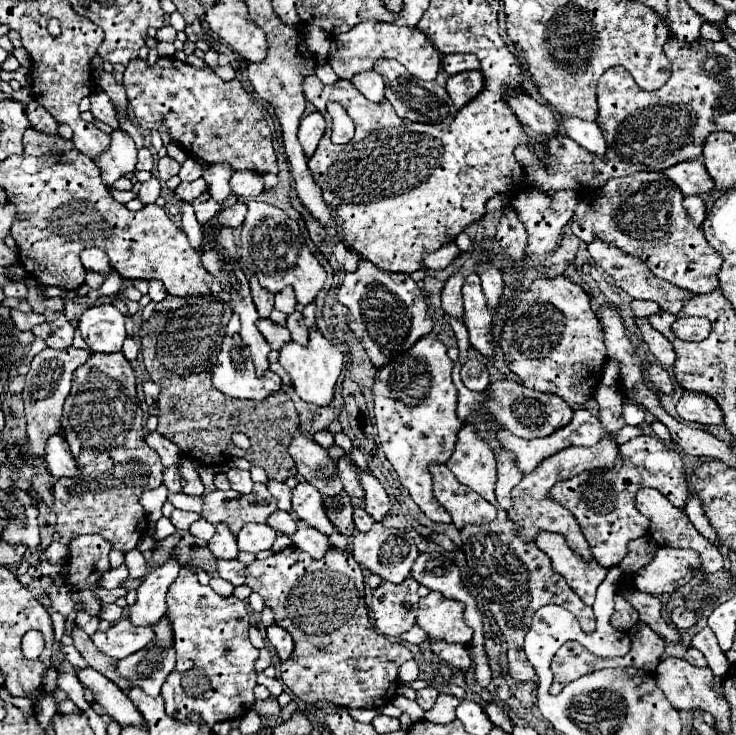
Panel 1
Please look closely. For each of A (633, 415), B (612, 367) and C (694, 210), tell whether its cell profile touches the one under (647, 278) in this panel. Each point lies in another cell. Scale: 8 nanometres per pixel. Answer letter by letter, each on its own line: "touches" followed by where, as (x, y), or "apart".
A: apart
B: apart
C: apart

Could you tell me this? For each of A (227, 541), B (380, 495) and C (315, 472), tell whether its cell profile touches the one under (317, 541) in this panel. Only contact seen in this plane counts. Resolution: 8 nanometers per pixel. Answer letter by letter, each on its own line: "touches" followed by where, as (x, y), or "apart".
A: apart
B: apart
C: apart

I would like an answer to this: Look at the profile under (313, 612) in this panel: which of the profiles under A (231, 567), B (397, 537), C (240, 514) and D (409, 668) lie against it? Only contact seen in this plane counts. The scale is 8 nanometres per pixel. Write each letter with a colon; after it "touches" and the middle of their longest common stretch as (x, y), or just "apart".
A: touches (244, 575)
B: touches (356, 560)
C: apart
D: touches (400, 666)

